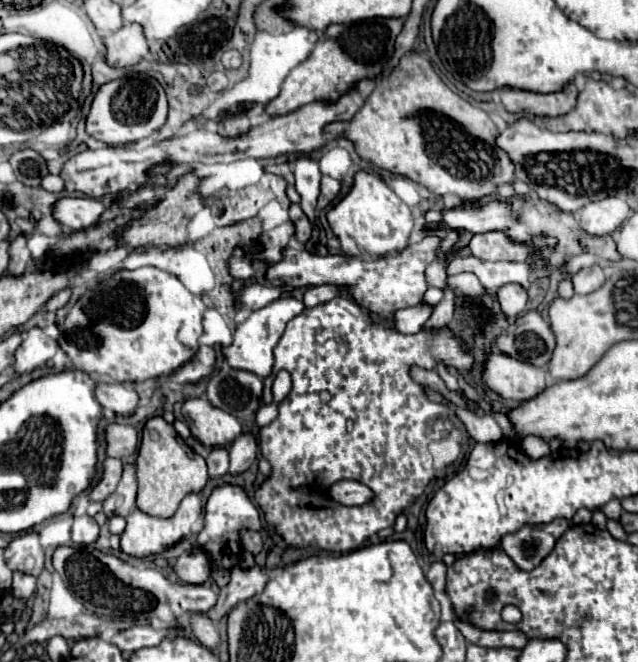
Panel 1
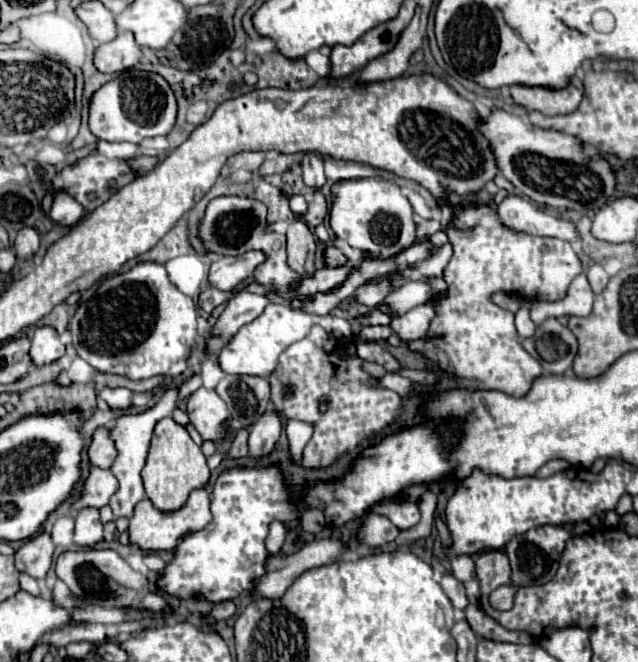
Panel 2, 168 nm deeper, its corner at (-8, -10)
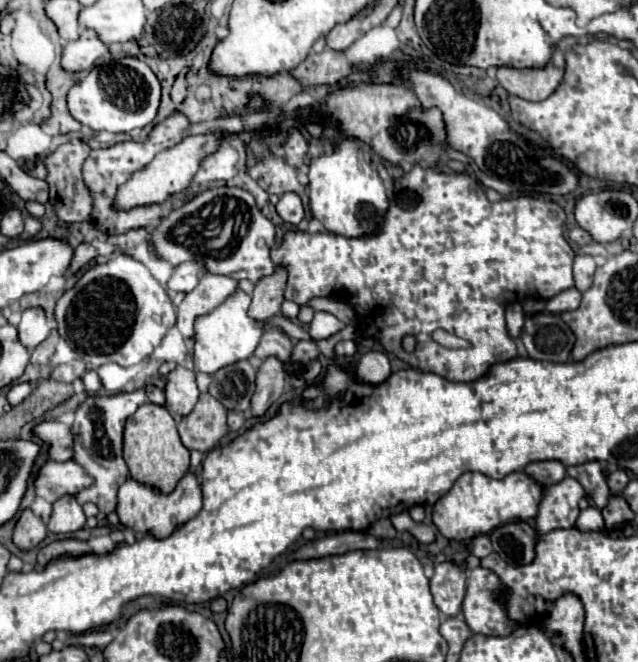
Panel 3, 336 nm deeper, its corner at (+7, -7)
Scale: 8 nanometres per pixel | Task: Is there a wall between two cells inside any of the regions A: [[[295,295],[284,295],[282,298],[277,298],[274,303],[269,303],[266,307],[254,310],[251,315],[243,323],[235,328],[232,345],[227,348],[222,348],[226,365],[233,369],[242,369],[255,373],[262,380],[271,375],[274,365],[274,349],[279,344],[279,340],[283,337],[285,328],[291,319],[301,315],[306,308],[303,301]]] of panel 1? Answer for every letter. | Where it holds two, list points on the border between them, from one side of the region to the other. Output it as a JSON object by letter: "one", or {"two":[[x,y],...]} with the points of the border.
{"A":"one"}

